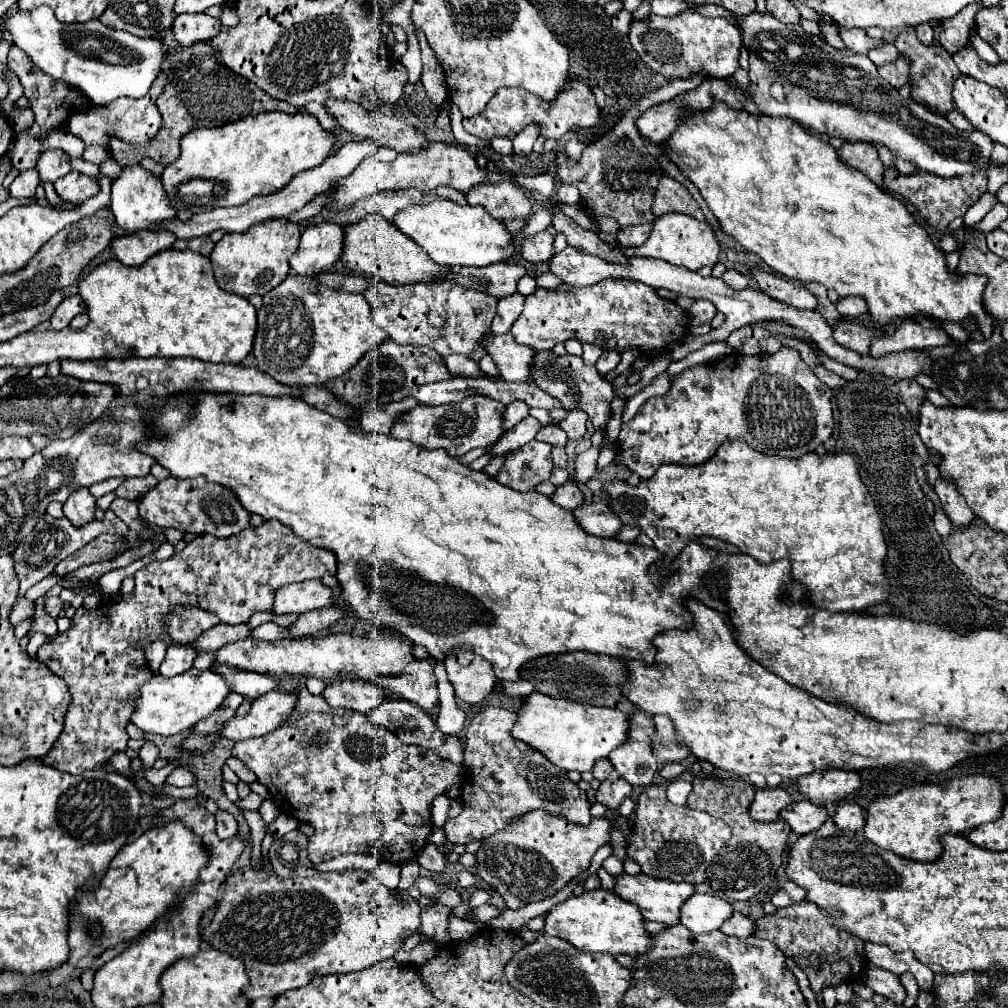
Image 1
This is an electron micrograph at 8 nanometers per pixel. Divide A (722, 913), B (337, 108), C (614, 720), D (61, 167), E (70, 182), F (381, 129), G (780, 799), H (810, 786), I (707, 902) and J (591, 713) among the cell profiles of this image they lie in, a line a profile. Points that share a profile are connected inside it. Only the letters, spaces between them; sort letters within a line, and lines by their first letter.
A I
B F
C J
D
E
G
H

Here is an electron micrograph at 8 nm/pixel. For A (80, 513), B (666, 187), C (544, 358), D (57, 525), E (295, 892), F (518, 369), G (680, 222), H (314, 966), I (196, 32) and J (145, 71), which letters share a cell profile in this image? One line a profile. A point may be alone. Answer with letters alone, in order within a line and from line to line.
A
B
C
D
E H
F
G
I
J

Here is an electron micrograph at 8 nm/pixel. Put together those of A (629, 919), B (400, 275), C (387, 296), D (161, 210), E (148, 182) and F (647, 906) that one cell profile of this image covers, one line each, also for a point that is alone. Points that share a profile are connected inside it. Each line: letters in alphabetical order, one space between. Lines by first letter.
A
B
C
D E
F

